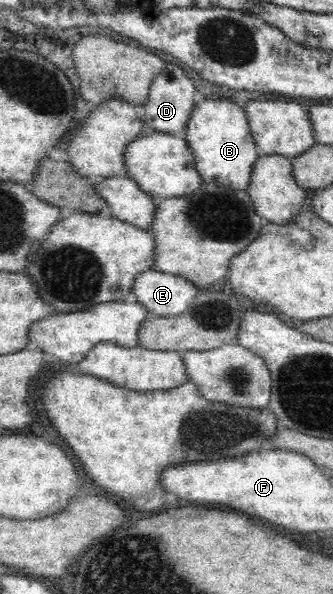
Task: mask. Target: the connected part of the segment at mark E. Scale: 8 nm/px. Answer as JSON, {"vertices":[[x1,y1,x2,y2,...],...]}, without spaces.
{"vertices":[[152,268,136,275,130,292,131,298,148,311,147,318,153,319,186,312,199,290,186,277]]}

